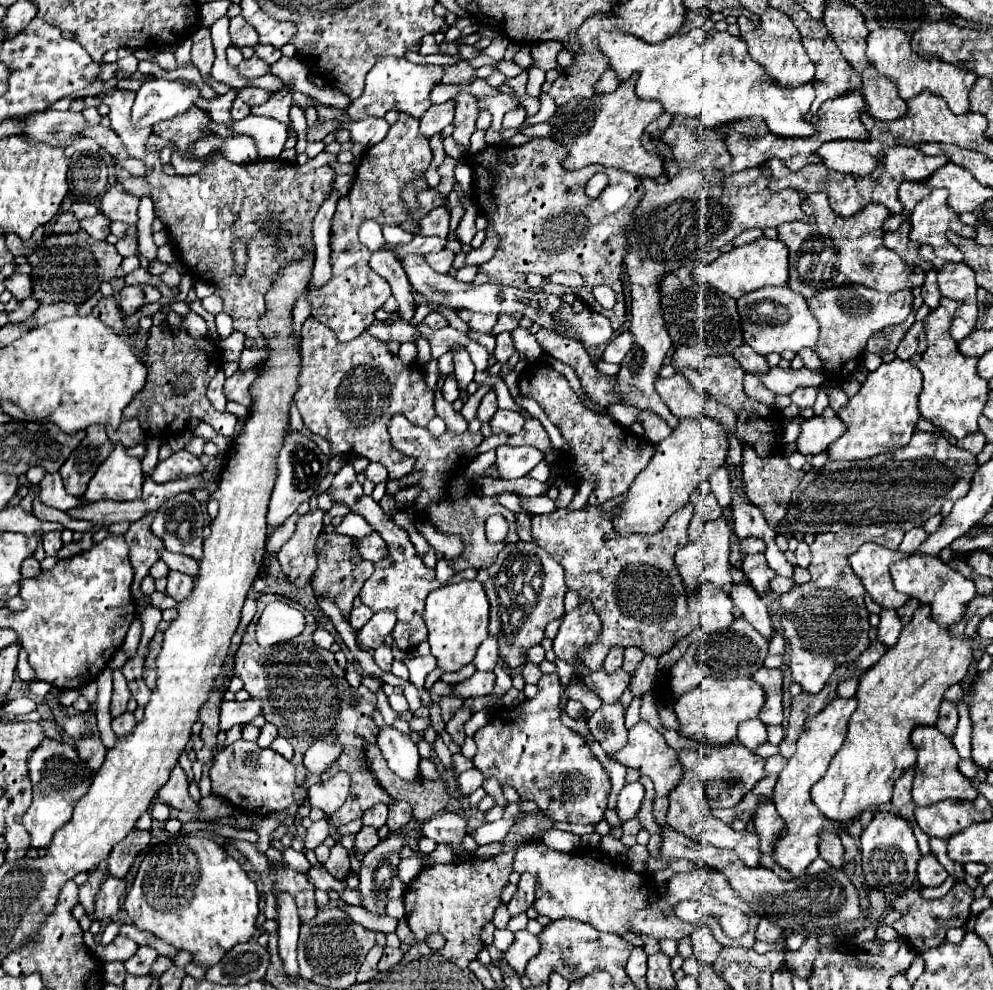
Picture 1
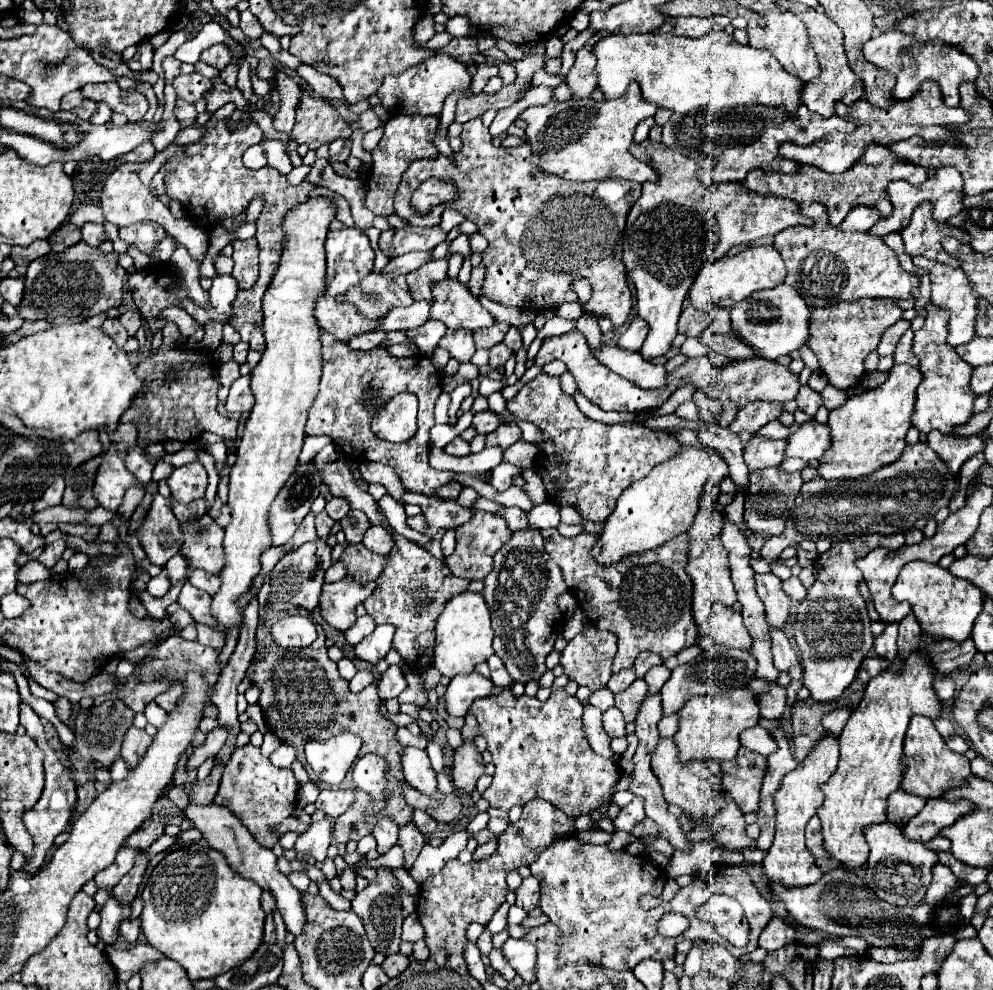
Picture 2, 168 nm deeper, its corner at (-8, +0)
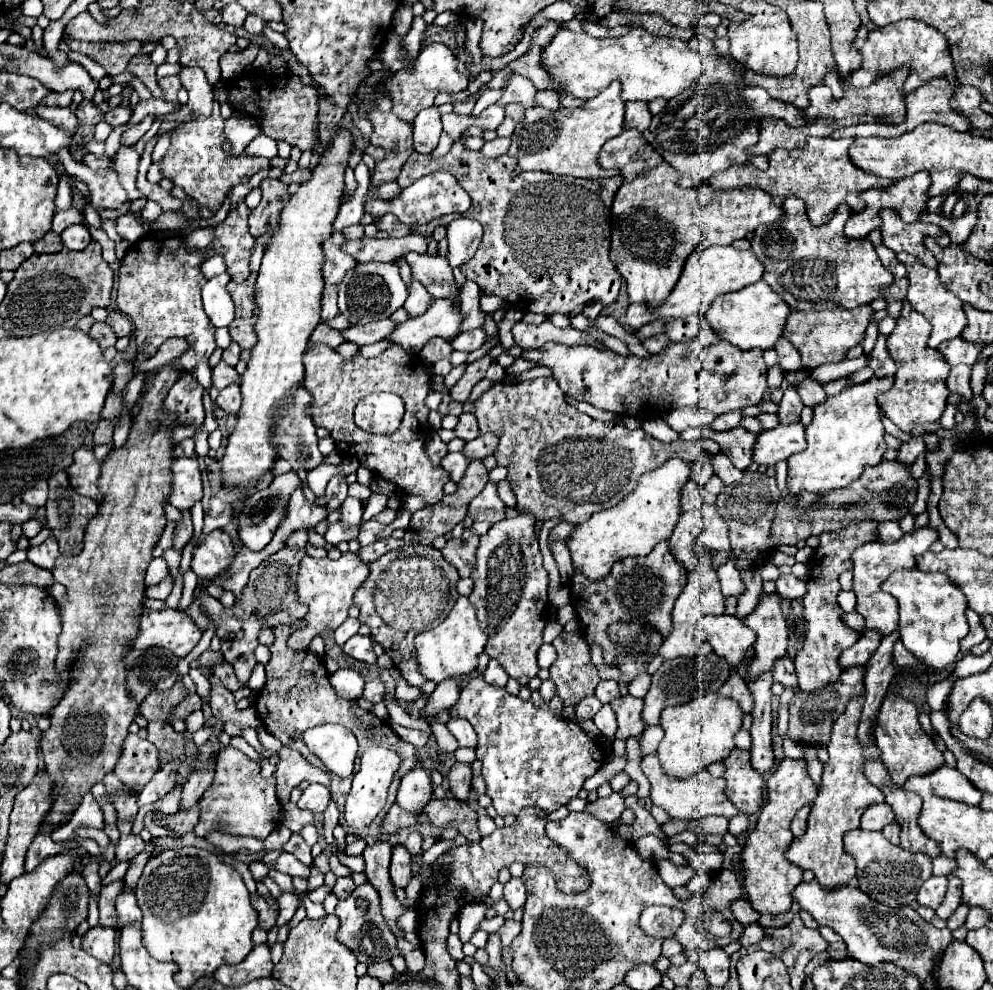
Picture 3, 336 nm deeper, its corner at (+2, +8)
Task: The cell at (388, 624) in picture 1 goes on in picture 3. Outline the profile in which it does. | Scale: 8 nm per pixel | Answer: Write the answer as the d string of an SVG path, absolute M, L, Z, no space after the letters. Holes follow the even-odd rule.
M355 634L349 642L343 644L345 654L349 654L355 660L367 662L367 664L375 664L375 660L377 660L373 648L375 648L373 638L371 636L361 636L361 634Z

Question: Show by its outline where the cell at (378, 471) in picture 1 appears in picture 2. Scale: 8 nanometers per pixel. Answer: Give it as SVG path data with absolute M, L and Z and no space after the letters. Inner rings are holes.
M363 462L359 464L359 472L361 472L361 478L365 482L379 482L387 488L387 492L395 498L395 500L401 500L401 494L403 494L403 484L401 480L395 476L393 468L387 468L385 464L375 464L375 462Z

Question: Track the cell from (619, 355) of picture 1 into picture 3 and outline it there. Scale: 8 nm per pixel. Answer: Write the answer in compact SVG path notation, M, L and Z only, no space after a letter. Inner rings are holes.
M711 246L701 252L693 252L687 258L681 278L673 288L673 292L669 294L669 298L665 300L665 304L661 304L657 312L649 310L645 304L631 304L625 314L625 324L627 328L637 330L643 324L649 324L651 320L657 320L657 318L685 318L691 314L705 314L717 296L729 294L729 292L741 290L747 284L759 282L763 276L763 270L765 270L763 264L757 260L757 256L753 256L751 250L735 250L733 246Z

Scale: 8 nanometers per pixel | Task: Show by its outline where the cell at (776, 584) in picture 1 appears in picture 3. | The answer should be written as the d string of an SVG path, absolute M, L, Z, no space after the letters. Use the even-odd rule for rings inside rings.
M781 574L777 578L777 592L783 598L801 598L807 592L807 584L803 580L797 580L793 574Z

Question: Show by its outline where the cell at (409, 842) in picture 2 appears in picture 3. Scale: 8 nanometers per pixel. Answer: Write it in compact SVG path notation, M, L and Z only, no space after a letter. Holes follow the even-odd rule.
M403 844L393 846L393 856L391 856L391 880L395 886L405 888L407 882L411 880L411 854Z

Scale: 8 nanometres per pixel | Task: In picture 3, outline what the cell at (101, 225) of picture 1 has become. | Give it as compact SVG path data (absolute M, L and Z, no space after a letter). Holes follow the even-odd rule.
M73 224L63 230L61 240L63 240L65 248L69 248L69 250L83 250L85 246L89 246L91 234L85 224Z

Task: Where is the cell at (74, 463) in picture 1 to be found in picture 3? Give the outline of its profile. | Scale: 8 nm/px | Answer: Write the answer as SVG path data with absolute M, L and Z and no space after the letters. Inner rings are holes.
M57 472L49 478L49 498L47 498L45 508L47 508L47 528L53 530L53 538L57 540L59 550L65 554L79 554L83 548L85 526L99 510L97 502L87 498L87 496L77 494L73 490L73 486L69 484L67 472Z

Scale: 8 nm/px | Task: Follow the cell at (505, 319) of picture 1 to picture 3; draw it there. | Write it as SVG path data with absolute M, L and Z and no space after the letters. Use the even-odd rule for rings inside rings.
M475 328L475 330L469 330L469 332L461 332L453 342L451 346L455 350L467 350L467 352L473 352L477 348L481 348L485 342L485 330L483 328Z

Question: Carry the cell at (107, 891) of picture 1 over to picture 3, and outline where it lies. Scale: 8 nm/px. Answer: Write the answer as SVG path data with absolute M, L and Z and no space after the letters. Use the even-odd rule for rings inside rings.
M101 924L95 928L89 928L89 932L83 936L83 948L91 956L97 956L97 960L109 964L113 958L113 948L115 948L115 930L105 928Z

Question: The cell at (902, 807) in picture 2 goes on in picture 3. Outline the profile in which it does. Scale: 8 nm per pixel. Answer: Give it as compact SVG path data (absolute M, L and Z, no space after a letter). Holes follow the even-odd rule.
M875 804L869 806L865 810L865 814L861 816L861 830L883 830L883 826L891 824L895 820L893 816L893 808L889 808L889 804Z

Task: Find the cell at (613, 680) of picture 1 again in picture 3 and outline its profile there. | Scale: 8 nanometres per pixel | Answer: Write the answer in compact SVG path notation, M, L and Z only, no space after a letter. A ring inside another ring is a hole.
M631 694L617 696L611 702L611 708L615 710L619 722L619 730L615 738L627 740L629 736L641 736L641 732L645 730L645 722L641 720L641 710L643 710L641 698L633 698Z

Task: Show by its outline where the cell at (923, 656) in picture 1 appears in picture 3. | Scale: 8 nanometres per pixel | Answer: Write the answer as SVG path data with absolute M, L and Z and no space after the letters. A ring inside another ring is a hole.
M855 696L849 700L845 712L835 720L829 740L829 762L823 766L823 778L819 786L819 794L815 802L811 804L811 814L807 820L807 830L801 838L795 838L791 848L785 852L787 860L797 864L803 870L813 870L815 880L823 888L835 888L841 884L849 884L855 876L855 864L853 858L843 848L843 836L845 832L859 828L859 818L865 812L867 806L883 802L883 792L869 784L865 778L865 760L877 760L881 756L881 750L875 742L861 744L857 736L857 726L861 718L865 696Z

